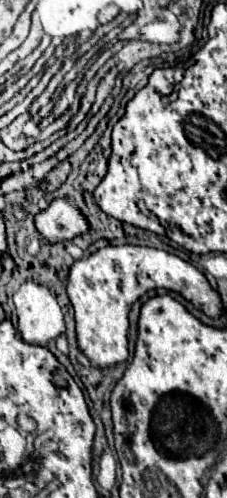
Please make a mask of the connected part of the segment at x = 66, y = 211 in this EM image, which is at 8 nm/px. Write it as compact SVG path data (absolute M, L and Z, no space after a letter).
M60 198L52 200L46 210L40 210L34 216L34 224L50 244L72 240L88 230L88 222L80 210Z

